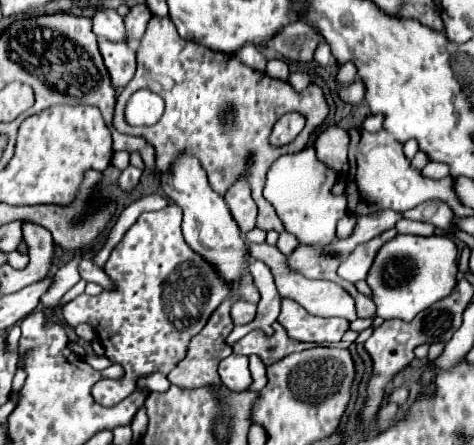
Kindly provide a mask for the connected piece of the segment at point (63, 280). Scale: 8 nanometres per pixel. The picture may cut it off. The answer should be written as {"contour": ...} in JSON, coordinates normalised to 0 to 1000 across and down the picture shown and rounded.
{"contour":[[[177,562],[165,569],[165,573],[156,573],[156,582],[152,582],[143,596],[135,596],[135,600],[122,604],[122,613],[114,618],[110,640],[101,645],[101,658],[93,658],[89,672],[84,672],[84,681],[89,681],[93,690],[110,694],[114,685],[122,685],[127,672],[135,667],[135,658],[169,631],[171,622],[165,618],[165,582],[175,578],[184,566],[186,562]]]}

